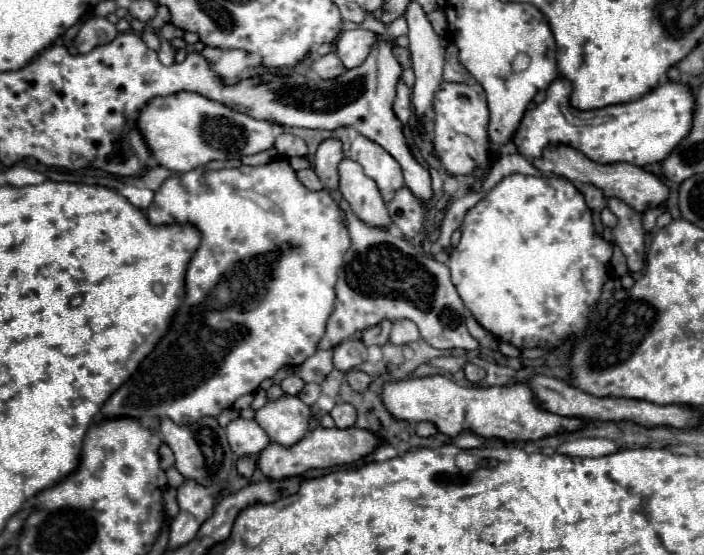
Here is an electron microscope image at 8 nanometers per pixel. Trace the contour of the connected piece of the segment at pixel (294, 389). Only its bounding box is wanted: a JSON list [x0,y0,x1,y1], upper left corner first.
[281,374,305,396]

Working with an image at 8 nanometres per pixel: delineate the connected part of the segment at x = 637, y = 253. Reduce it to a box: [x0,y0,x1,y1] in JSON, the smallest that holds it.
[607,200,645,272]

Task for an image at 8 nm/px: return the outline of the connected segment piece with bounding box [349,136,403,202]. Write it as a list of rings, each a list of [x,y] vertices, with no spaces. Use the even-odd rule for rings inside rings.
[[[357,136],[351,144],[349,158],[359,162],[363,166],[365,174],[377,182],[379,192],[385,202],[391,202],[395,192],[399,188],[403,188],[403,176],[401,176],[401,168],[397,164],[397,160],[391,154],[383,152],[383,148],[379,148],[379,144],[375,144],[363,136]]]

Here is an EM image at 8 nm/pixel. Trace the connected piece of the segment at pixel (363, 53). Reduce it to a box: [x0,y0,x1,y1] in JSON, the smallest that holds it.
[335,28,377,68]

